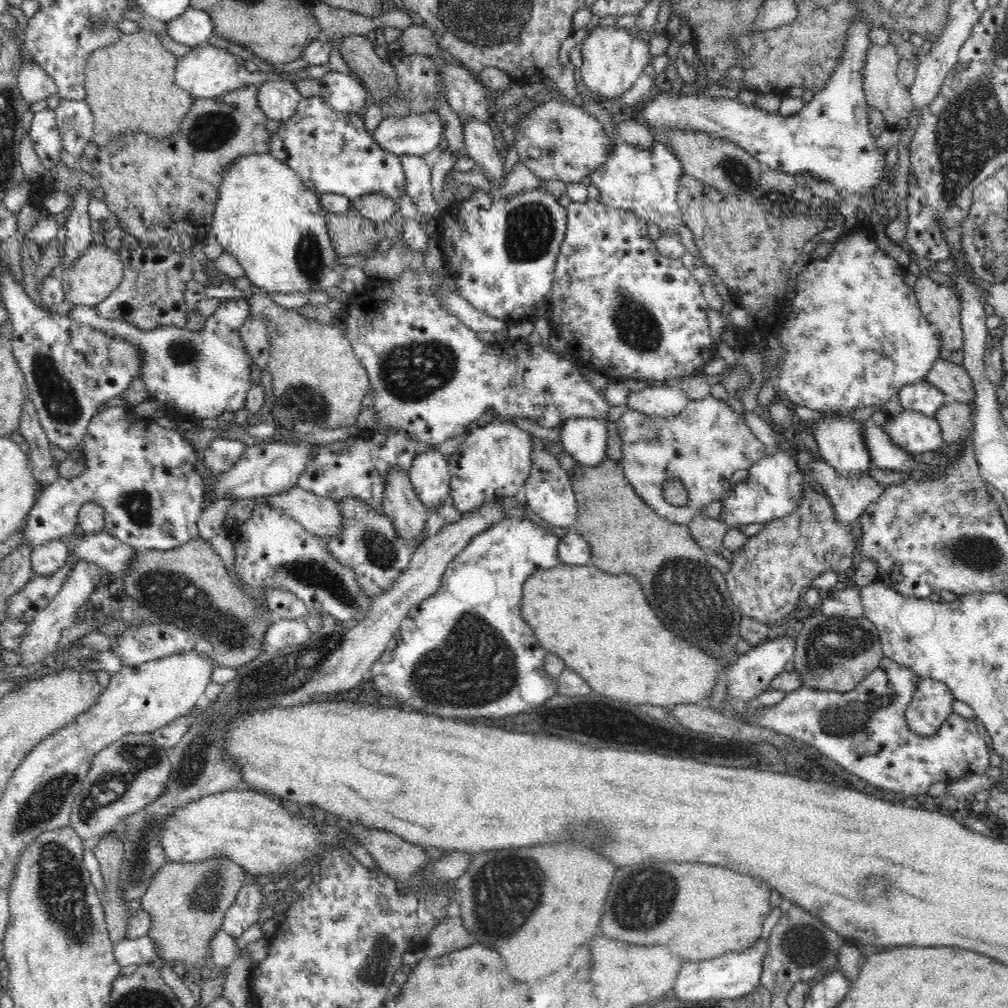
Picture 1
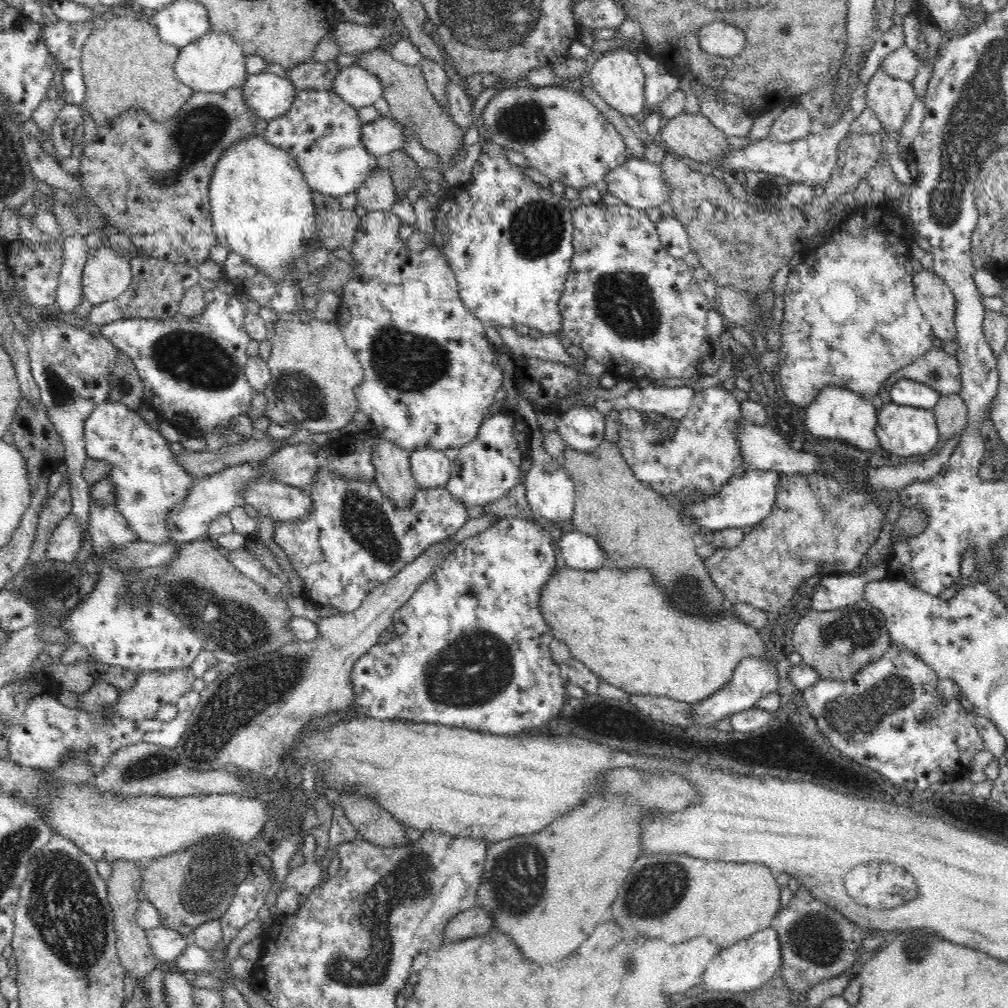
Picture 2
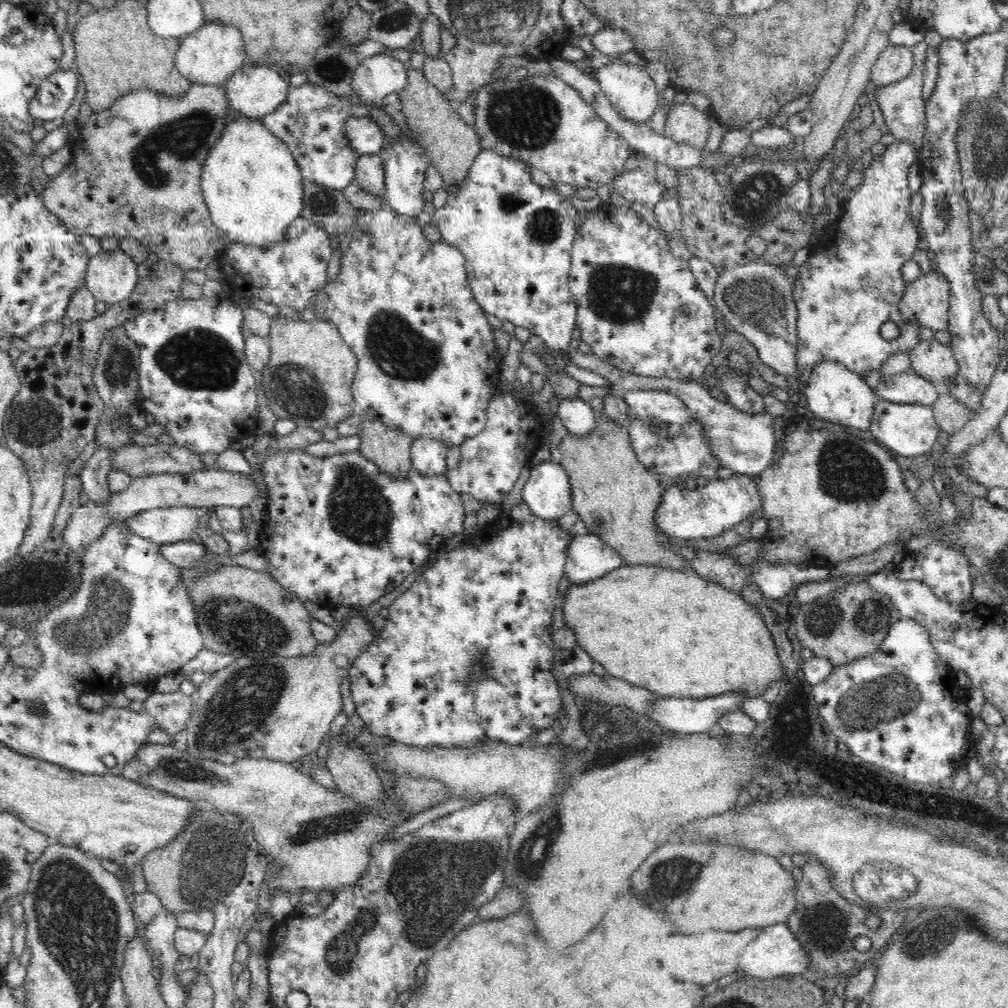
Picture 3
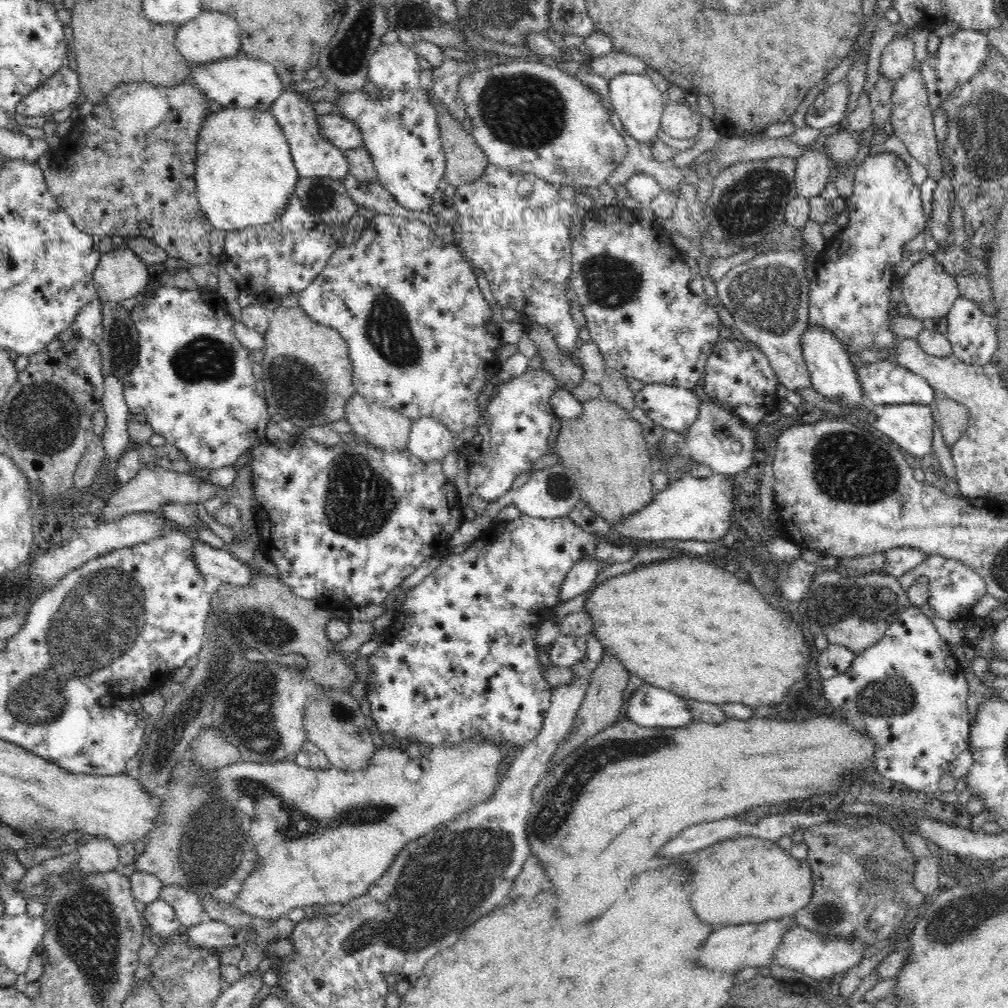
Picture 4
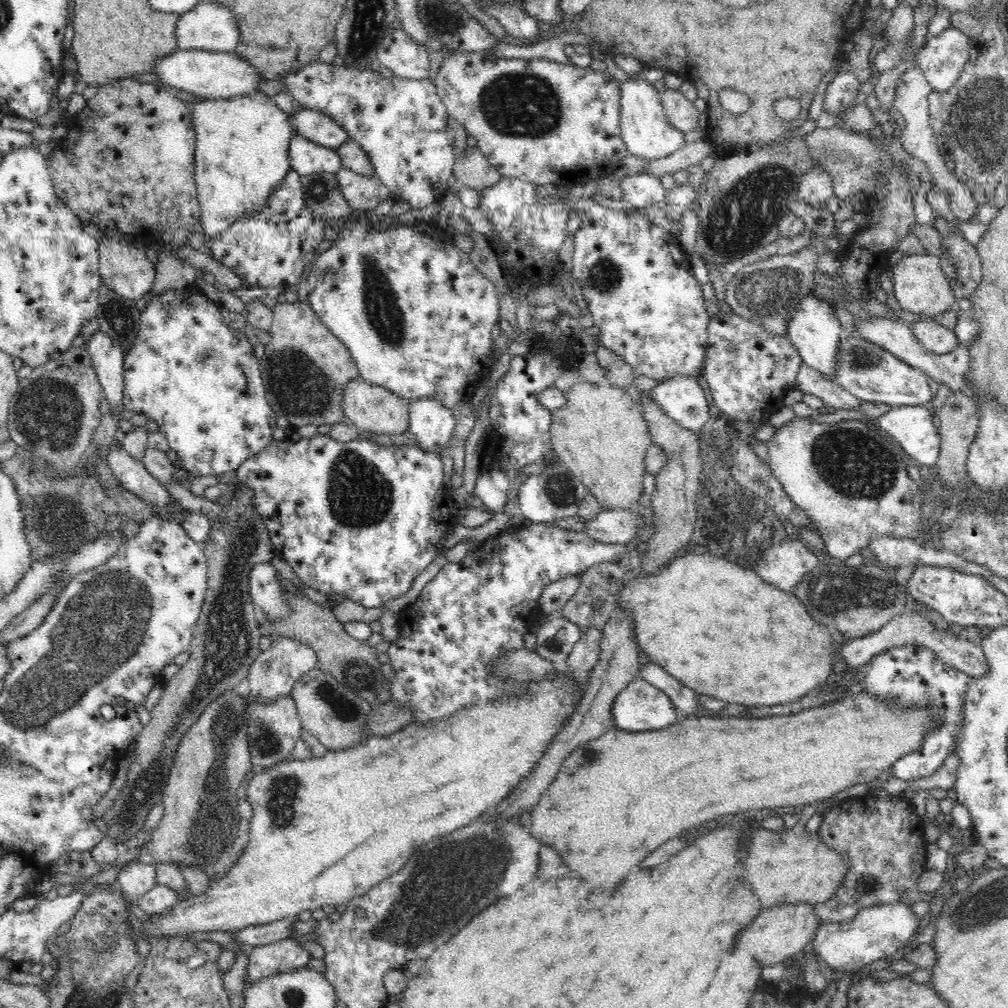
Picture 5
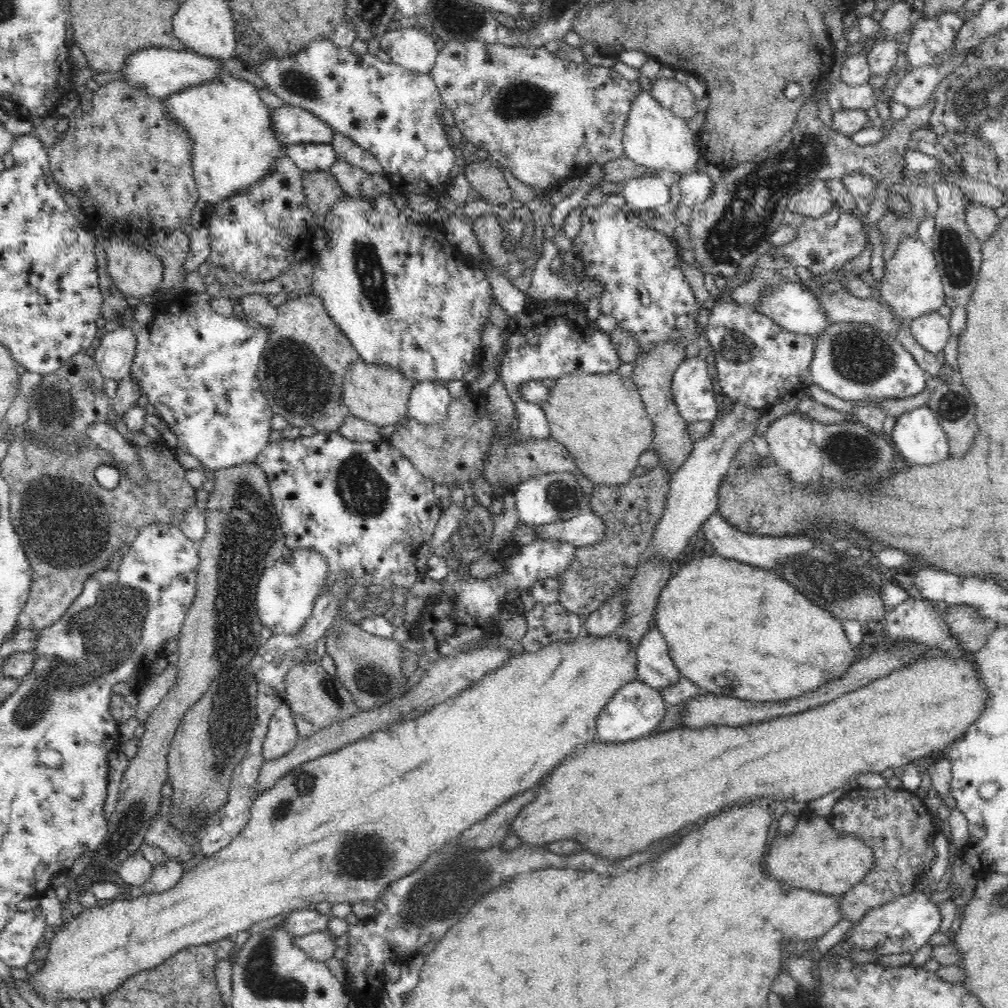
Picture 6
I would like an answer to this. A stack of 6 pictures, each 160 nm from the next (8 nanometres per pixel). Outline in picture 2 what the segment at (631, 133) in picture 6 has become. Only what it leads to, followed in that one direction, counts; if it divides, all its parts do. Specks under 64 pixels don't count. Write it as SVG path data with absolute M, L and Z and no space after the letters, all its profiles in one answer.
M622 46L605 53L598 53L590 62L586 76L590 85L612 109L625 117L634 117L646 108L646 75L640 67L636 53Z

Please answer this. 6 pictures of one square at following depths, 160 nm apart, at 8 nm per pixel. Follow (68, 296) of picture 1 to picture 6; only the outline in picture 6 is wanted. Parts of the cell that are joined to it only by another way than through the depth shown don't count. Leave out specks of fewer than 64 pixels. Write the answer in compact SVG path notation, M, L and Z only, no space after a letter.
M120 238L101 240L101 245L106 253L108 274L116 288L119 288L127 298L137 302L147 294L155 294L163 281L164 267L160 258L152 256L150 251L145 250L142 246L136 246Z

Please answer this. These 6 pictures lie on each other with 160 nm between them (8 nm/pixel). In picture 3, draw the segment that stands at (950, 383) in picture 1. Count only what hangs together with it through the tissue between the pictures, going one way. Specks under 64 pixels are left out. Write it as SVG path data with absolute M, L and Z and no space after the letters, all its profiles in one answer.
M935 338L920 340L912 348L909 357L910 370L940 389L950 384L954 376L959 376L958 361L953 355L953 350Z

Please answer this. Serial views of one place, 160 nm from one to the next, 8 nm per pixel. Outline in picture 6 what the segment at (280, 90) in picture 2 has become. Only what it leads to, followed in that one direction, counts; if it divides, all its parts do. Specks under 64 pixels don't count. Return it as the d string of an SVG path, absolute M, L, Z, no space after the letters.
M153 47L132 54L122 70L124 79L129 84L148 91L160 100L165 100L171 94L196 86L206 85L216 81L223 73L220 59L203 56L193 51L171 50L170 48Z

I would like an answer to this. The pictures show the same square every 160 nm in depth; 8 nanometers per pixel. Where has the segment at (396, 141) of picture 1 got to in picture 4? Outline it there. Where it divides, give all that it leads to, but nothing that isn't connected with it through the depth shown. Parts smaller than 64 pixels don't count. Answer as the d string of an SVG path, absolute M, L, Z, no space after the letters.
M338 114L319 116L317 126L320 127L322 135L340 150L346 152L363 146L360 129L348 118Z

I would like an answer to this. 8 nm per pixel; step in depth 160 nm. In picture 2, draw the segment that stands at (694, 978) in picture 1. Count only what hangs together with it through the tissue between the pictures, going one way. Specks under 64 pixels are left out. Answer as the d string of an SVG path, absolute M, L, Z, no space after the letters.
M774 925L740 940L721 952L722 954L716 954L706 966L704 982L700 984L704 990L710 990L710 992L750 992L758 990L765 982L770 981L776 974L780 974L783 956L779 936Z

